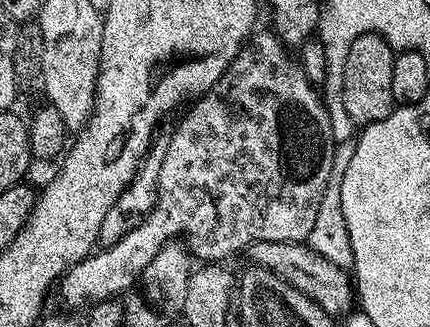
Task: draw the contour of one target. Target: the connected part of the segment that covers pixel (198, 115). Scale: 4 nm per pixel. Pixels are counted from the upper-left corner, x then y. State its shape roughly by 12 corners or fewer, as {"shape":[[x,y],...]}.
{"shape":[[252,33],[190,107],[155,206],[69,268],[126,295],[166,242],[219,264],[306,243],[336,143],[320,91]]}

